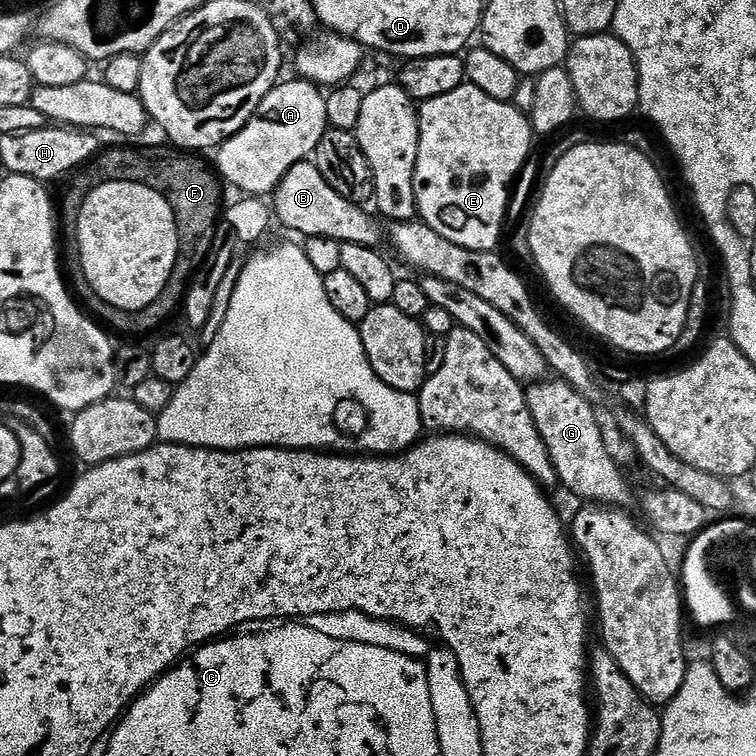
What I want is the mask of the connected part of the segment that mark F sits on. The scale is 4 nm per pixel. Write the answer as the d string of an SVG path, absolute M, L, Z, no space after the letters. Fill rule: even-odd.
M175 146L167 147L105 147L83 171L71 177L72 185L69 186L68 193L64 196L64 216L62 212L58 220L59 227L62 229L62 264L66 269L66 280L71 291L93 317L103 321L113 333L121 332L124 336L144 336L147 332L162 327L175 312L177 315L181 311L184 294L188 291L192 277L202 266L206 254L210 254L210 246L214 246L216 226L222 220L222 204L220 208L222 180L214 171L213 165L209 161L208 165L200 157L203 155L193 154L191 151L181 150ZM106 182L138 182L142 186L150 186L150 190L158 190L158 194L162 194L162 198L166 198L166 202L170 202L170 210L174 210L174 218L178 226L176 265L170 274L170 282L166 282L166 290L162 290L162 294L158 294L158 298L154 298L154 302L150 302L150 306L146 306L142 310L133 312L118 310L114 306L102 302L102 298L98 298L98 294L94 294L90 282L86 282L86 274L82 270L80 247L76 241L78 214L82 210L82 202L86 202L92 189L102 186Z

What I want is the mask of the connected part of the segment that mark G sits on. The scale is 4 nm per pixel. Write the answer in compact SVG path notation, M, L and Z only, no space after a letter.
M559 378L529 383L524 397L526 406L530 406L530 418L534 418L534 426L538 426L538 434L542 434L546 450L550 450L550 462L554 462L557 481L561 485L564 483L574 495L581 496L584 502L627 509L627 504L632 500L632 492L628 489L628 480L623 470L616 465L600 433L600 420L592 409L595 408L593 401L578 394L578 390Z

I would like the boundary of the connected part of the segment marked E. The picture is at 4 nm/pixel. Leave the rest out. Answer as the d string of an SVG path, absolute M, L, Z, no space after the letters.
M464 83L442 98L430 98L419 105L420 141L414 170L414 194L419 219L442 238L475 252L490 252L500 240L504 215L508 212L508 187L528 160L534 133L529 117L512 103L490 98L478 86Z

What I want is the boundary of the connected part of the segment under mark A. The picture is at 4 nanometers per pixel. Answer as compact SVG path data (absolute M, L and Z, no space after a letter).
M303 78L295 79L277 83L270 94L262 98L250 122L220 145L215 153L214 164L219 175L240 191L237 193L252 198L267 197L267 192L268 195L275 193L284 175L295 164L307 161L328 131L330 125L326 118L325 93Z

